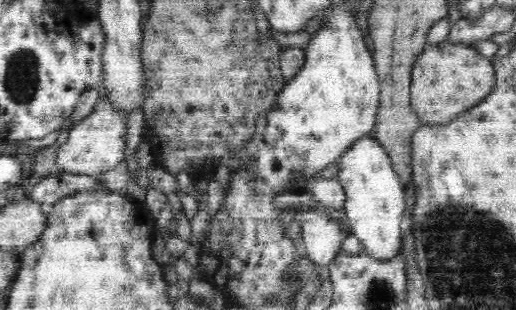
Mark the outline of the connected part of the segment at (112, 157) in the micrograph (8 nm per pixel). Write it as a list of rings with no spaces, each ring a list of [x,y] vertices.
[[[101,93],[93,111],[70,129],[67,143],[59,147],[57,169],[65,171],[68,175],[93,177],[114,169],[125,160],[125,135],[126,121],[111,111],[108,101],[103,100]]]

